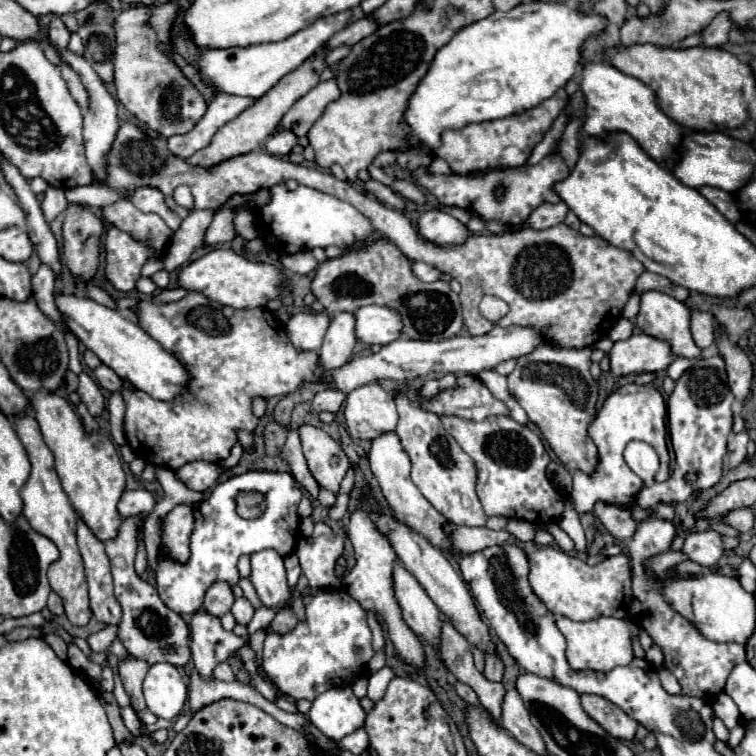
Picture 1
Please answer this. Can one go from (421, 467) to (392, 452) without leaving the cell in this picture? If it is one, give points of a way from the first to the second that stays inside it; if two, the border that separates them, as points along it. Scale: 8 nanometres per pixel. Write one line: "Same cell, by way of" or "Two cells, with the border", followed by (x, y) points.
Two cells, with the border (395, 432), (398, 438), (400, 438), (404, 452), (409, 456), (411, 477), (414, 484), (420, 488), (424, 498), (436, 510), (442, 512), (449, 521)

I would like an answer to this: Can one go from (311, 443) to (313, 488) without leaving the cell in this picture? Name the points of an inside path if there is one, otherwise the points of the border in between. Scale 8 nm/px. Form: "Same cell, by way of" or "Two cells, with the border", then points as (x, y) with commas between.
Two cells, with the border (297, 431), (308, 468), (321, 487)

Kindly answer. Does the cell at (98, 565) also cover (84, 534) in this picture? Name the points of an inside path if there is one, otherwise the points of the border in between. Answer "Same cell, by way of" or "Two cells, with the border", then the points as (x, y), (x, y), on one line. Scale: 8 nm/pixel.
Same cell, by way of (99, 563)

